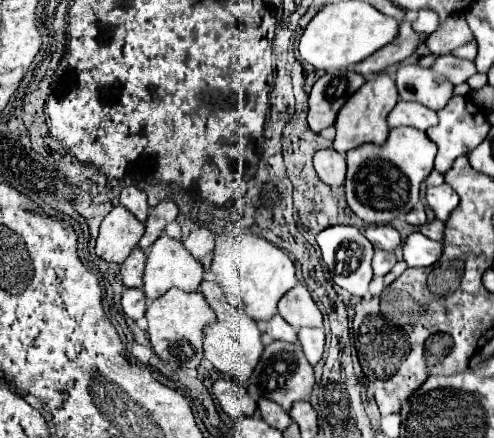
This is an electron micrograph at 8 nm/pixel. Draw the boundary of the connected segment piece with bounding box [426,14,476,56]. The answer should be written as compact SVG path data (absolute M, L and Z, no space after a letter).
M456 14L456 16L450 16L444 22L444 28L438 28L436 32L432 32L428 36L426 46L432 54L446 56L446 54L452 54L456 48L460 48L464 44L470 44L474 40L476 38L472 36L472 30L468 28L464 16Z

